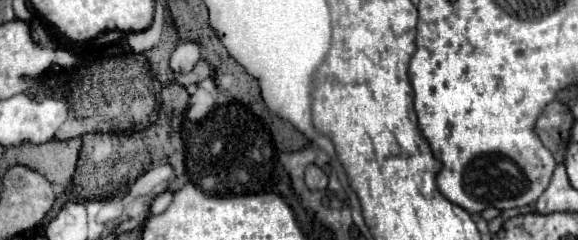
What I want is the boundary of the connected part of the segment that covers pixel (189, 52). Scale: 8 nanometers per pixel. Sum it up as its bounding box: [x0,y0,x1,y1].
[170,43,200,73]

